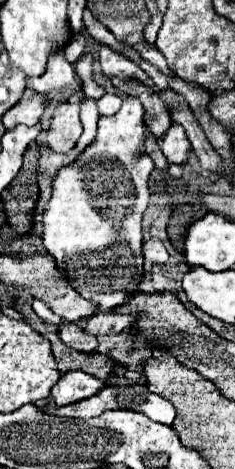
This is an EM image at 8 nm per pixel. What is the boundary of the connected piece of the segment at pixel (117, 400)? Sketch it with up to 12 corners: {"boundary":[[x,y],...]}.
{"boundary":[[141,383],[105,385],[77,405],[49,415],[91,419],[107,409],[131,409],[171,425],[175,407]]}

